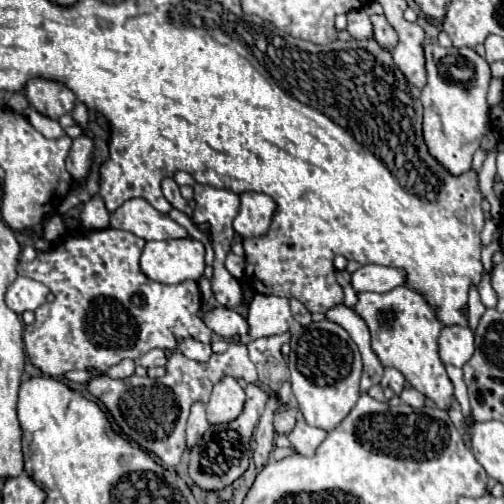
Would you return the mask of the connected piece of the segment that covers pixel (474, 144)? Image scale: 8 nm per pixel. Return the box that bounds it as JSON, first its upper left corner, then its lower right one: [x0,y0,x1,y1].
[420,43,490,175]

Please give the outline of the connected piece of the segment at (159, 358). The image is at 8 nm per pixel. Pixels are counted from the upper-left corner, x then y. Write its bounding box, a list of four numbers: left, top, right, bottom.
[136,349,166,367]

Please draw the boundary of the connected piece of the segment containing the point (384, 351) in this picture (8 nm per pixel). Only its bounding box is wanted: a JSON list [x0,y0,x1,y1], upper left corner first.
[354,287,454,411]

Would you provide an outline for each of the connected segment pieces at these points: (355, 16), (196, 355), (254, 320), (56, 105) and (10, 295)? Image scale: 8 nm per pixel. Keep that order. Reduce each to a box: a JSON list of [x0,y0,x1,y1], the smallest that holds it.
[[346,9,374,39],[180,339,212,363],[240,295,294,344],[24,79,76,119],[6,275,50,315]]

